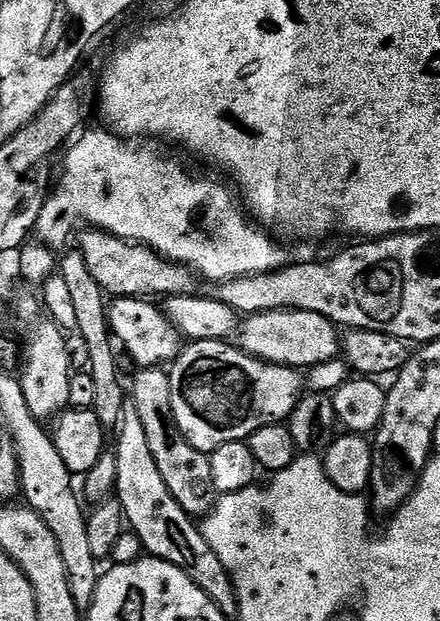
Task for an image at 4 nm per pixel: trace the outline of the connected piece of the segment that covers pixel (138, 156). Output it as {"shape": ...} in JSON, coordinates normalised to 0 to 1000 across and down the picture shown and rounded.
{"shape":[[[243,209],[225,211],[193,211],[175,217],[143,246],[145,272],[139,277],[134,272],[132,288],[100,324],[95,345],[86,345],[77,369],[80,385],[102,399],[134,403],[164,372],[170,375],[184,364],[198,364],[209,370],[245,374],[270,386],[293,386],[343,399],[375,419],[414,425],[448,446],[466,444],[480,454],[625,438],[657,424],[659,414],[625,393],[630,388],[593,362],[568,353],[539,311],[516,295],[509,298],[500,290],[452,283],[391,251],[364,251],[352,230],[311,229],[300,222],[261,219]]]}

